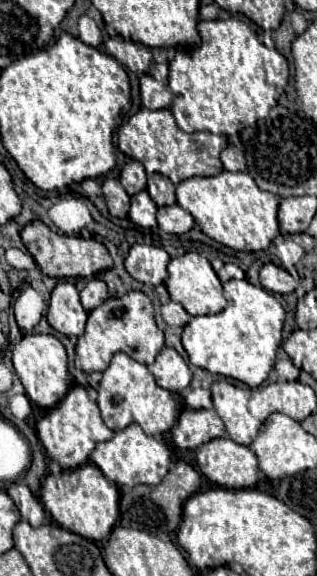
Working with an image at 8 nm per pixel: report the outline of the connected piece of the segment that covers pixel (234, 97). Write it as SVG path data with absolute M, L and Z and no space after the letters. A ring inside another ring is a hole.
M237 18L199 22L197 30L201 44L179 50L169 64L169 90L173 92L171 112L183 132L209 130L241 146L241 130L267 118L269 110L285 92L289 80L287 58L263 46L257 34Z

